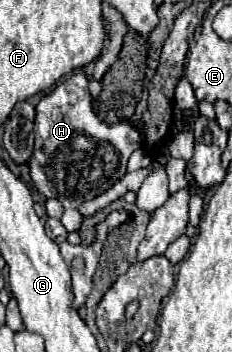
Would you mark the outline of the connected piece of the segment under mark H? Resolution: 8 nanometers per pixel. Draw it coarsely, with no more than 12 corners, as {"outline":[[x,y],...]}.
{"outline":[[75,71],[35,107],[31,179],[61,201],[81,203],[125,175],[143,147],[129,121],[95,117]]}

